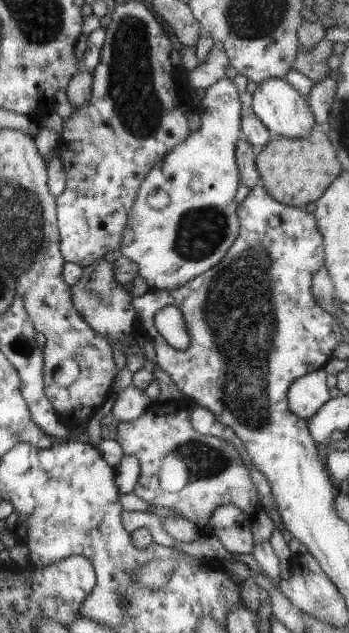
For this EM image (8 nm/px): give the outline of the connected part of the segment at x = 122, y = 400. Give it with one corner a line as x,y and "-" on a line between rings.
130,384
116,393
116,400
111,409
112,417
119,422
130,422
143,415
150,402
143,390

